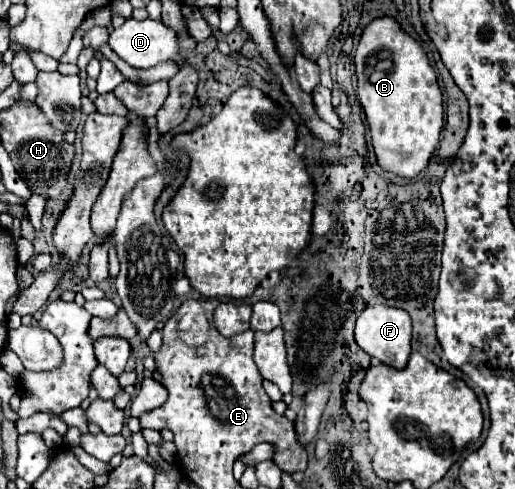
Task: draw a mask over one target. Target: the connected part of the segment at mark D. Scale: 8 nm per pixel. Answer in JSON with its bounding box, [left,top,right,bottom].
[109,18,185,68]

